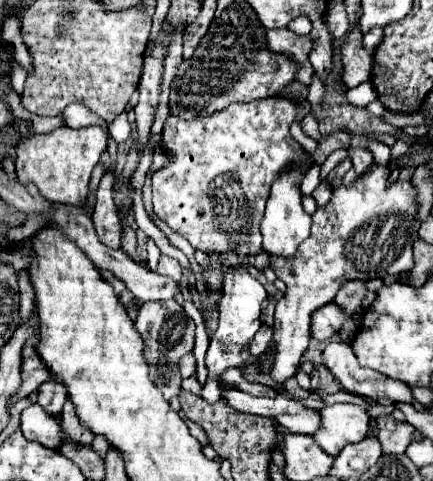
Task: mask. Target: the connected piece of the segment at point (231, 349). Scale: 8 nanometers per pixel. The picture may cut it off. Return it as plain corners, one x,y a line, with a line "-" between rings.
234,272
232,282
224,282
222,288
222,300
218,304
220,308
220,322
216,336
210,340
210,348
206,352
206,368
208,368
208,378
206,384
200,392
208,403
213,404
220,399
222,388
218,384
218,378
224,370
228,368
246,368
250,360
250,342
254,340
254,334
260,330
260,314
262,314
262,304
268,300
266,288
256,282
250,274
246,272

